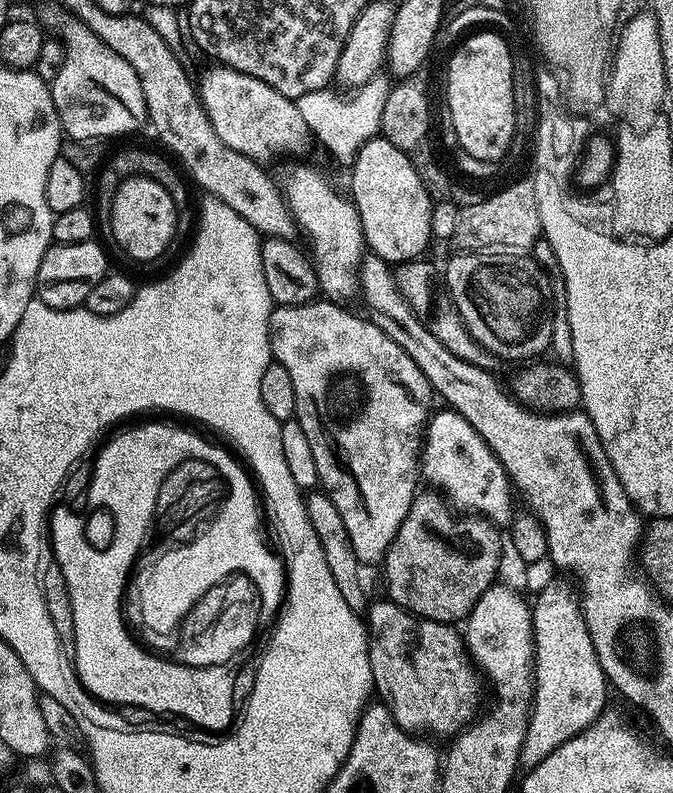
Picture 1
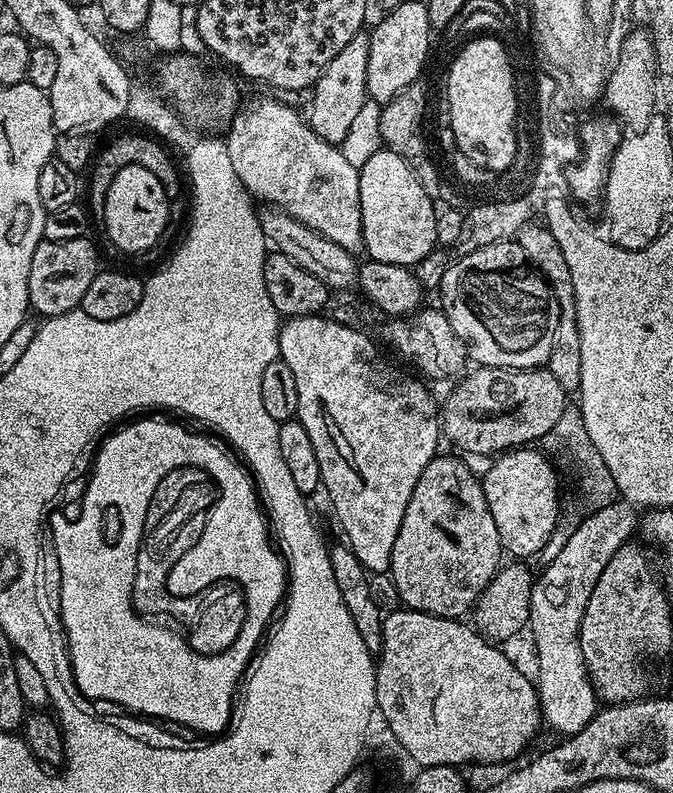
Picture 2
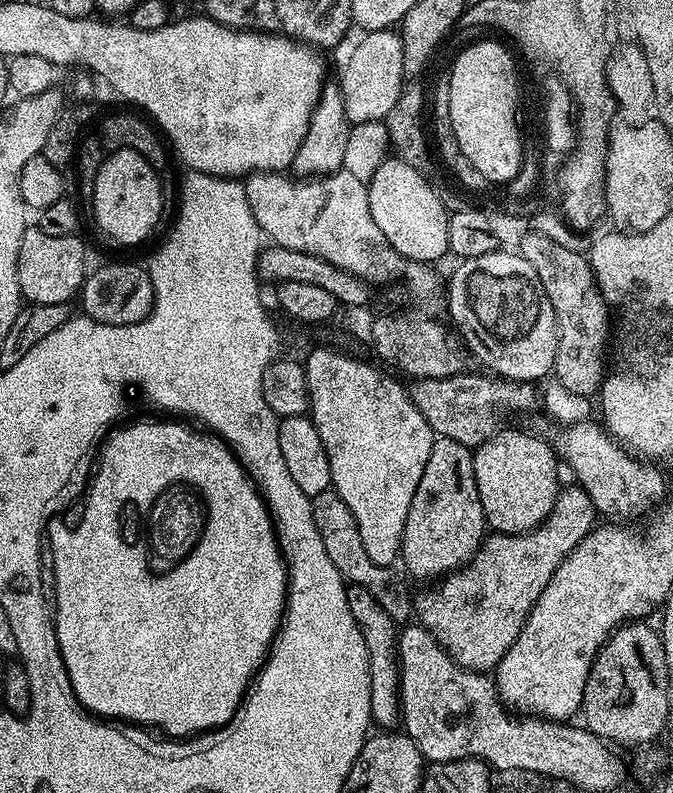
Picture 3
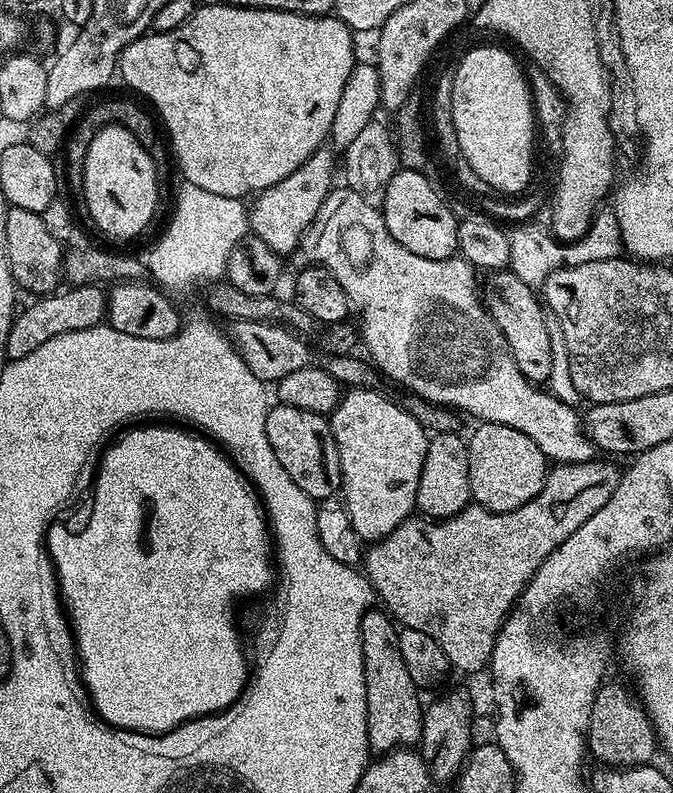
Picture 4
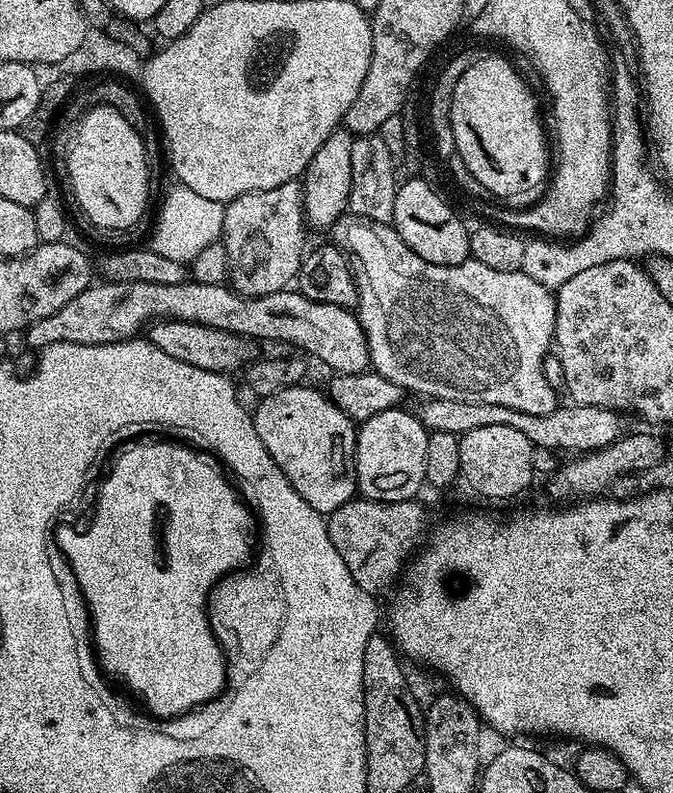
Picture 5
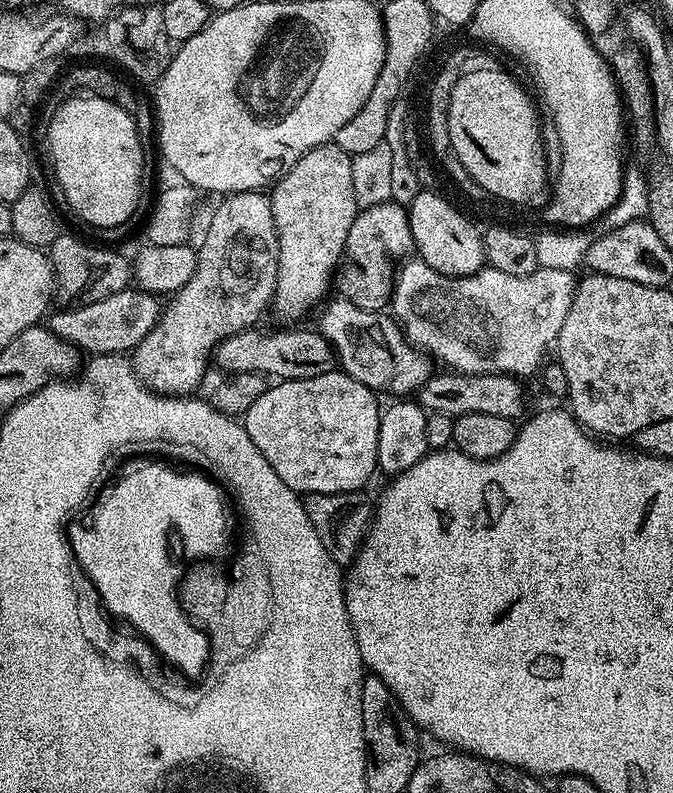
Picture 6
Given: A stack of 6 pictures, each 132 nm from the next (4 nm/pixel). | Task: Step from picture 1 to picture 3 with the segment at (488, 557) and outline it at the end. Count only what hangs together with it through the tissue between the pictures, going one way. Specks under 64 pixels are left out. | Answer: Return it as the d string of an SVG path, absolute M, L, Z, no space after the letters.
M436 436L432 441L430 458L426 470L422 470L422 479L418 481L418 490L414 490L414 502L410 502L410 514L406 514L406 526L402 530L399 559L404 560L404 568L416 580L439 581L441 578L461 571L480 549L480 543L486 535L484 511L478 498L478 486L474 478L473 449L462 446L450 438Z

